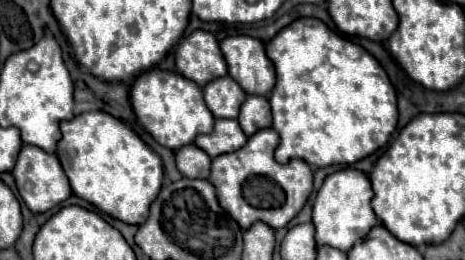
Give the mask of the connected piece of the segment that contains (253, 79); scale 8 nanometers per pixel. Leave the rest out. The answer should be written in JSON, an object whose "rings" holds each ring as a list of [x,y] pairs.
{"rings":[[[234,35],[226,37],[220,49],[228,63],[228,75],[236,79],[248,95],[270,95],[276,73],[262,41],[248,35]]]}

